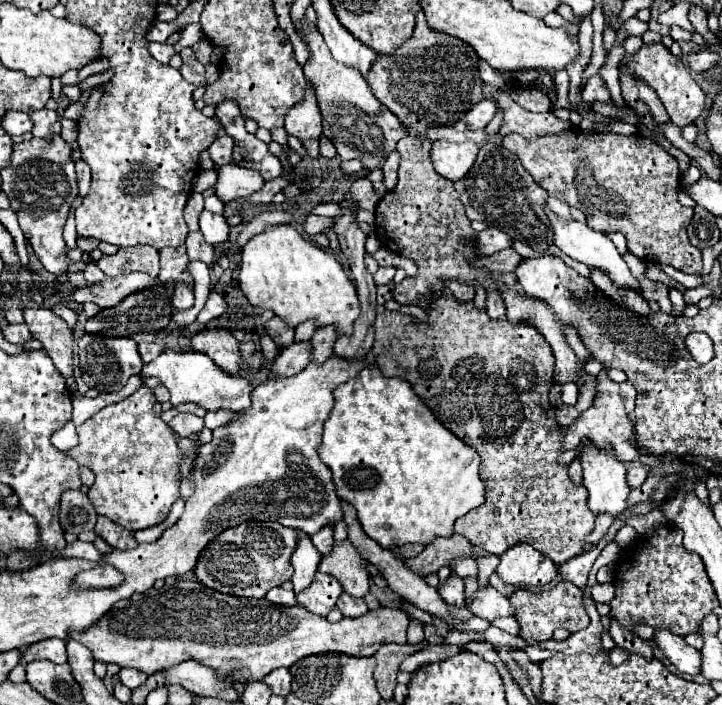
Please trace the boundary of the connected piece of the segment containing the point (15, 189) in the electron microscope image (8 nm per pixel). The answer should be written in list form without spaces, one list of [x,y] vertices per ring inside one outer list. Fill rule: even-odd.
[[[61,135],[53,137],[51,143],[45,139],[33,137],[31,141],[23,141],[13,147],[11,165],[1,169],[3,191],[7,193],[11,207],[17,213],[19,225],[37,253],[43,267],[55,275],[65,273],[65,251],[67,245],[63,241],[63,227],[67,221],[67,213],[71,203],[77,197],[75,183],[75,163],[71,161],[71,147],[61,139]]]

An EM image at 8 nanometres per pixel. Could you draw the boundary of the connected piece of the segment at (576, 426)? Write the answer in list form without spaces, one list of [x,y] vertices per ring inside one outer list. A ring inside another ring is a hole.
[[[603,369],[599,375],[599,387],[597,387],[597,399],[593,403],[593,407],[589,407],[587,411],[583,411],[577,421],[573,425],[567,427],[567,435],[565,435],[565,445],[567,449],[575,449],[579,445],[579,441],[583,437],[589,437],[593,441],[593,445],[601,451],[611,451],[617,459],[623,463],[629,463],[633,461],[641,461],[644,457],[645,465],[648,464],[650,468],[657,467],[659,465],[658,461],[655,461],[652,456],[641,455],[631,447],[629,443],[629,435],[633,433],[633,423],[629,419],[629,415],[625,413],[623,409],[623,401],[619,397],[619,385],[609,381],[607,379],[607,369]]]

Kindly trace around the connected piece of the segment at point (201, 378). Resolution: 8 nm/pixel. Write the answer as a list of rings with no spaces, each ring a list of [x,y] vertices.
[[[165,349],[163,355],[157,357],[157,363],[143,365],[141,371],[143,377],[157,377],[171,393],[171,405],[177,407],[179,403],[191,401],[201,405],[207,411],[245,411],[251,403],[249,395],[253,391],[253,385],[249,385],[243,377],[231,377],[225,371],[221,371],[207,355],[201,355],[197,351],[191,353],[177,353],[171,349]]]

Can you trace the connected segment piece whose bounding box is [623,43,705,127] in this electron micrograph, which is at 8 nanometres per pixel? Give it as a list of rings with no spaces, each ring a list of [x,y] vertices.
[[[661,43],[659,45],[643,45],[639,49],[639,53],[623,67],[623,71],[647,81],[657,91],[657,95],[659,95],[661,103],[665,105],[671,121],[679,127],[693,123],[705,109],[705,93],[695,83],[695,79],[685,69],[685,65]]]

